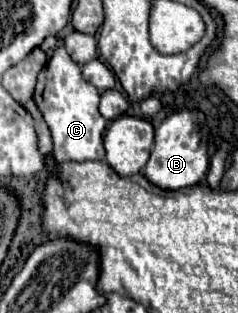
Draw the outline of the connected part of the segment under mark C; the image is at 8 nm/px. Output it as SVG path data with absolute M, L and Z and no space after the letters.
M57 47L41 69L33 95L43 113L43 121L49 125L57 161L105 161L103 131L107 129L107 121L97 109L99 97L99 91L91 83L83 81L81 67L71 61L65 47Z

